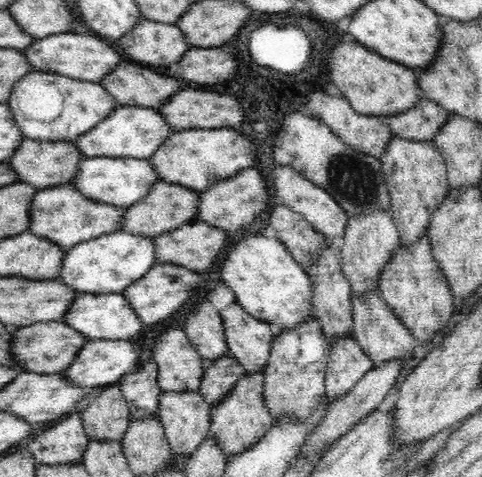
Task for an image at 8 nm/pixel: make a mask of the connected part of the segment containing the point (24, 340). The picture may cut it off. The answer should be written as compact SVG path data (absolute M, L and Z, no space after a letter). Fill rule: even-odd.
M46 321L13 329L11 354L22 371L36 374L62 374L75 359L76 353L88 344L88 339L63 321Z

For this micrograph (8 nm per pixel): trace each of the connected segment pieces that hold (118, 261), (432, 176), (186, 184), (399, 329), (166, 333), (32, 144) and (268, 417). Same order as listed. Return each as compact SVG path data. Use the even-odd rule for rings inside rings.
M116 231L85 240L65 250L57 278L78 293L121 293L132 282L146 275L154 263L158 262L153 237Z
M393 135L390 144L379 156L382 172L385 174L392 218L397 226L401 243L409 247L417 243L422 233L427 234L432 214L444 204L444 198L450 192L448 167L442 153L432 142L405 140Z
M228 127L218 129L192 129L174 131L174 134L154 151L149 158L160 180L179 184L185 189L192 189L198 194L206 192L211 185L235 175L243 168L258 164L255 143L236 129Z
M372 289L363 297L352 295L353 337L376 367L392 359L404 359L411 356L418 345L417 339L408 331L408 327L396 317L396 313L384 302L380 291Z
M168 328L160 333L152 348L152 356L151 359L157 364L158 384L161 390L199 392L206 363L192 347L184 329Z
M25 138L23 143L13 152L13 155L6 160L19 180L38 189L48 188L59 184L71 183L77 173L79 162L86 156L79 151L75 142L70 141L44 141Z
M264 370L244 373L234 388L215 405L211 405L210 434L228 460L233 454L242 452L246 447L258 442L267 429L275 422L274 415L266 406L263 395Z

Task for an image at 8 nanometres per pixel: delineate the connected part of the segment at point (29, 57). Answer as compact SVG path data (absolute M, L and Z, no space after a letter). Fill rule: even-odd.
M70 31L36 39L35 43L32 43L23 54L26 61L32 65L33 71L55 73L56 75L92 83L99 83L100 80L104 80L104 76L112 74L112 70L122 60L115 44L106 41L105 38L81 35Z

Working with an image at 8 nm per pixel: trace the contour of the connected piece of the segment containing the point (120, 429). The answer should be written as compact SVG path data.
M114 383L94 389L88 392L88 397L80 413L89 438L121 444L133 417L119 385Z

